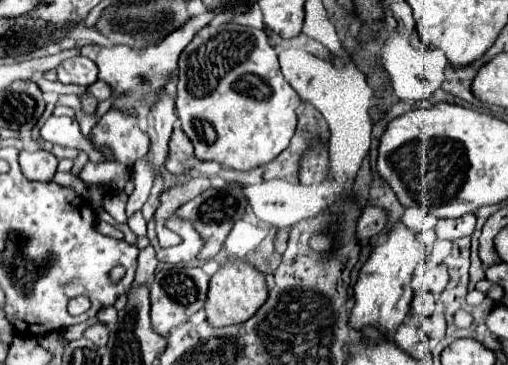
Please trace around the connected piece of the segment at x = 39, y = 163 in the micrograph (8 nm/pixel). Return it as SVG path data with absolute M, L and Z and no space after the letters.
M20 151L18 163L20 163L22 173L30 181L50 181L54 177L54 173L56 173L58 159L38 159L38 151L36 153Z

